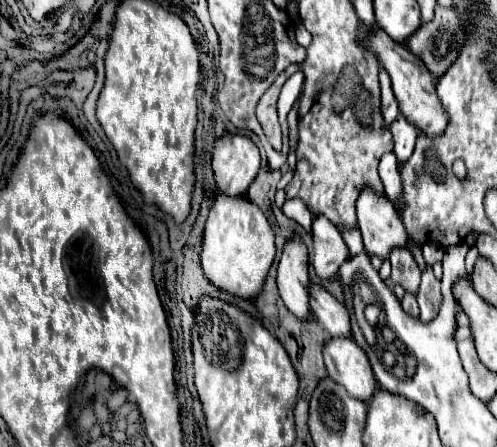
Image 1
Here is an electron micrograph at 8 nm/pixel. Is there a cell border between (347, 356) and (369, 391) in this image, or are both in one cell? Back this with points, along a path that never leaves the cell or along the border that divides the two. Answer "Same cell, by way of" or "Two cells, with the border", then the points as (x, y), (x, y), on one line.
Same cell, by way of (341, 360), (352, 376)

